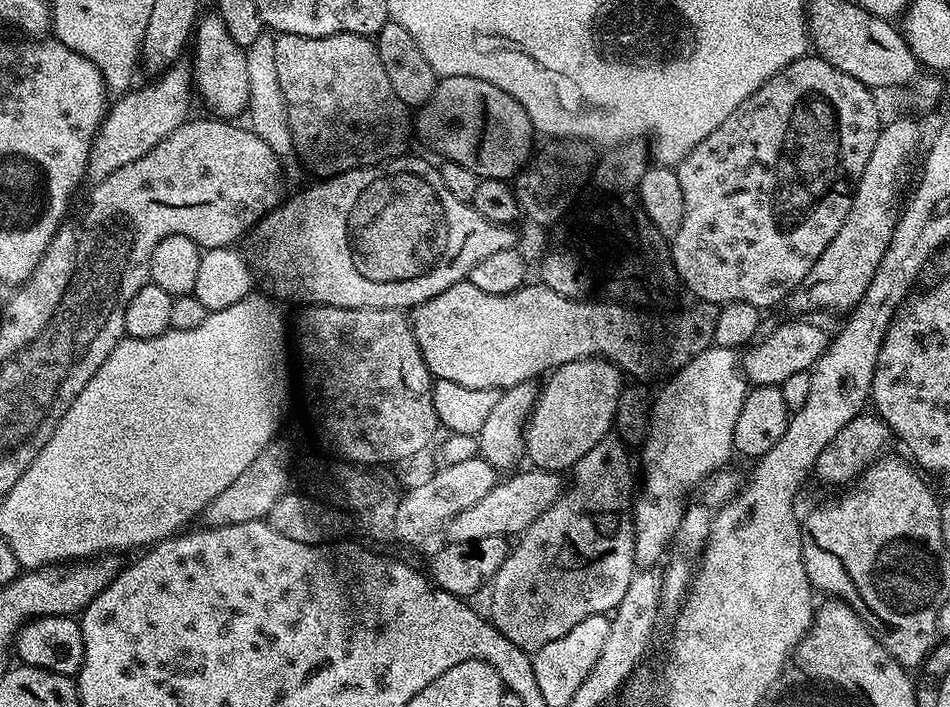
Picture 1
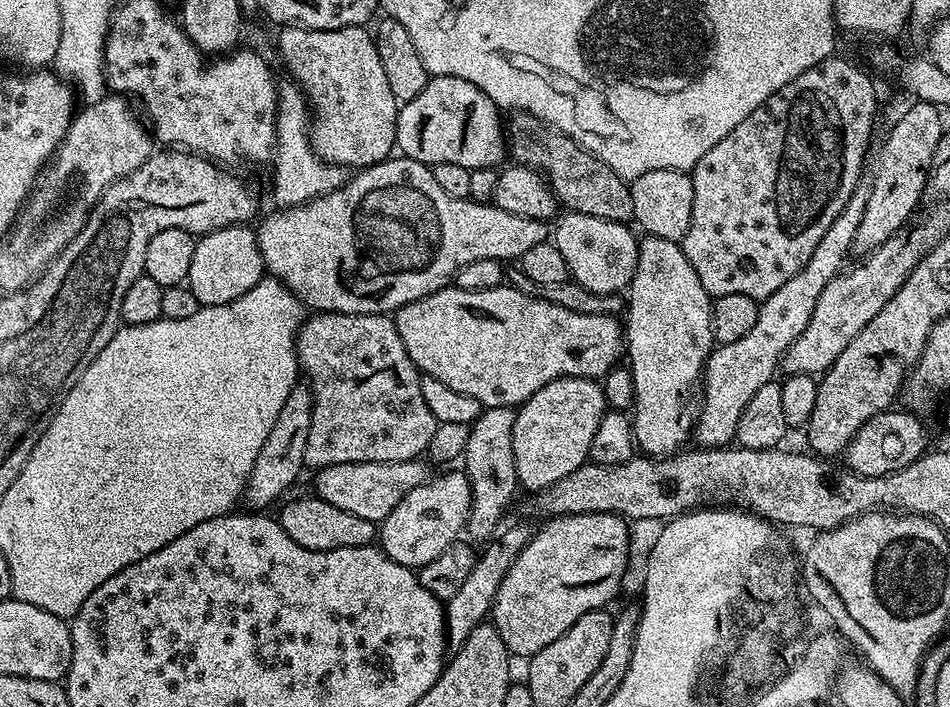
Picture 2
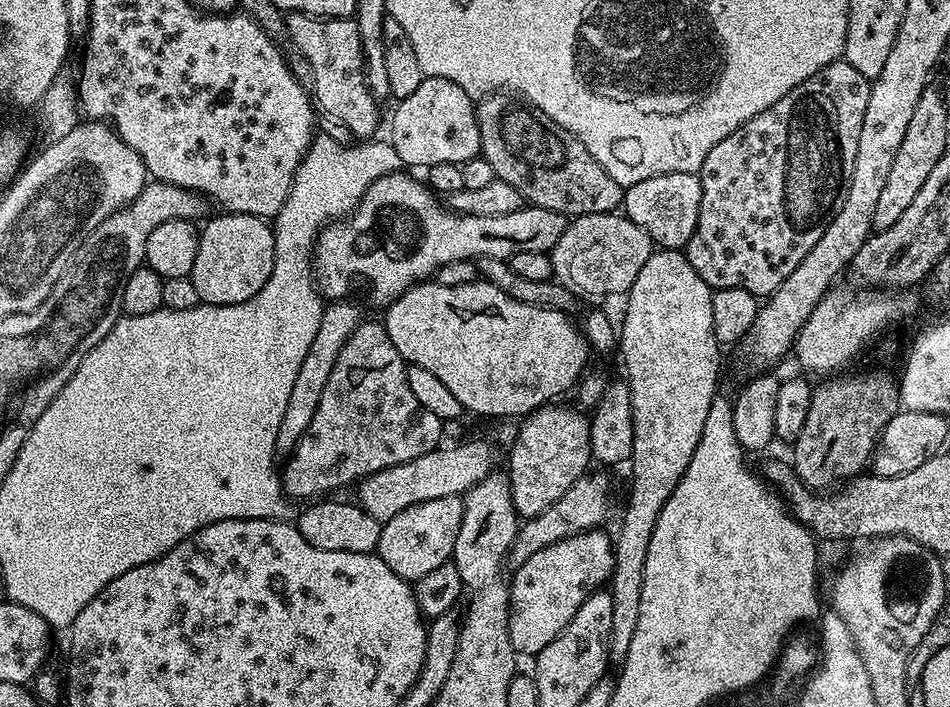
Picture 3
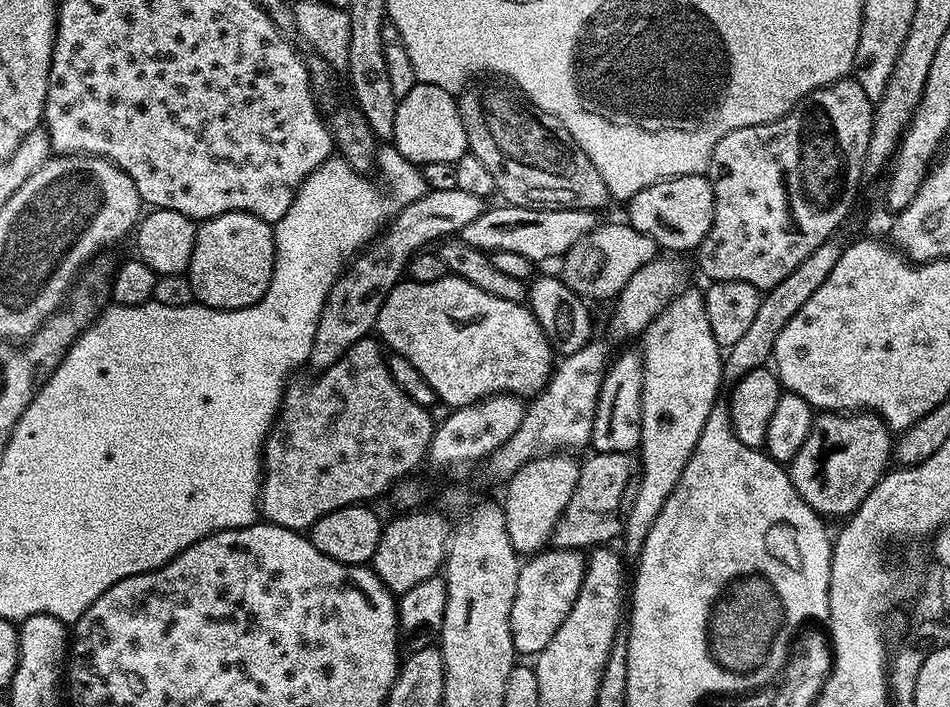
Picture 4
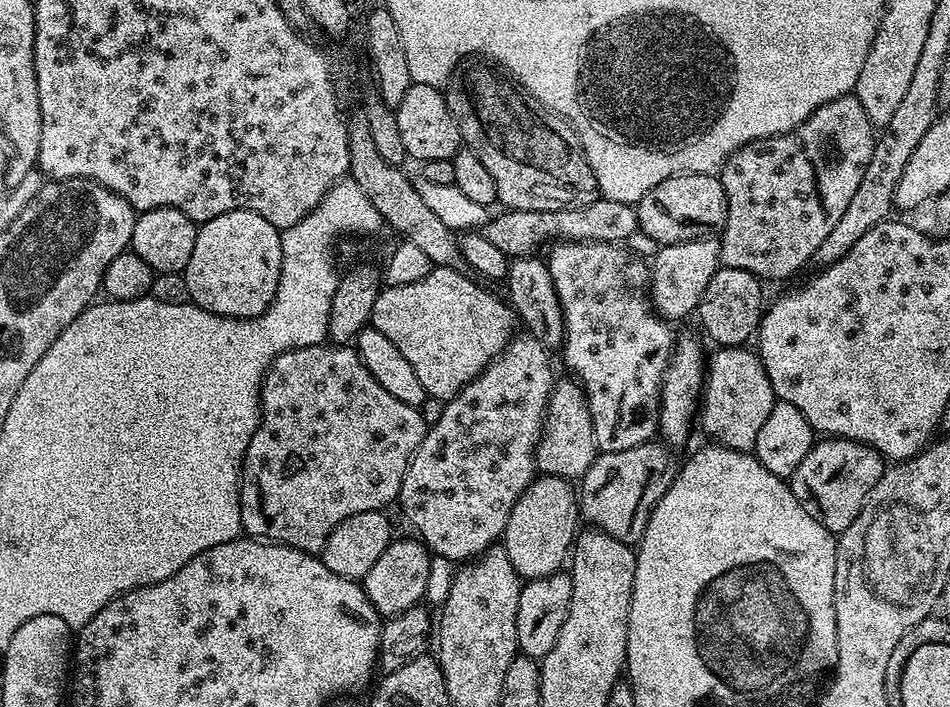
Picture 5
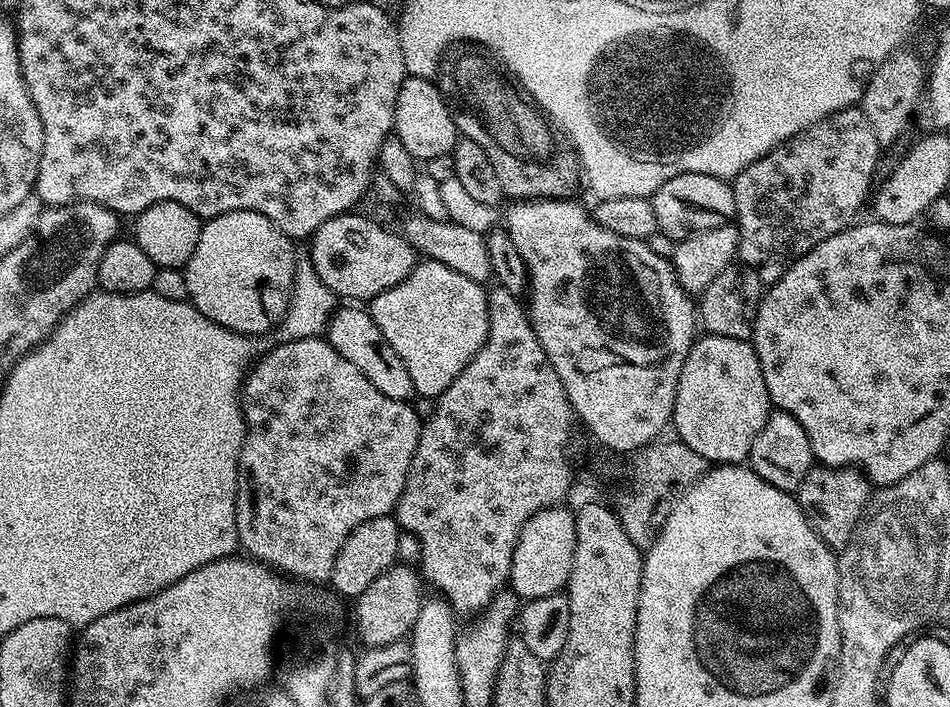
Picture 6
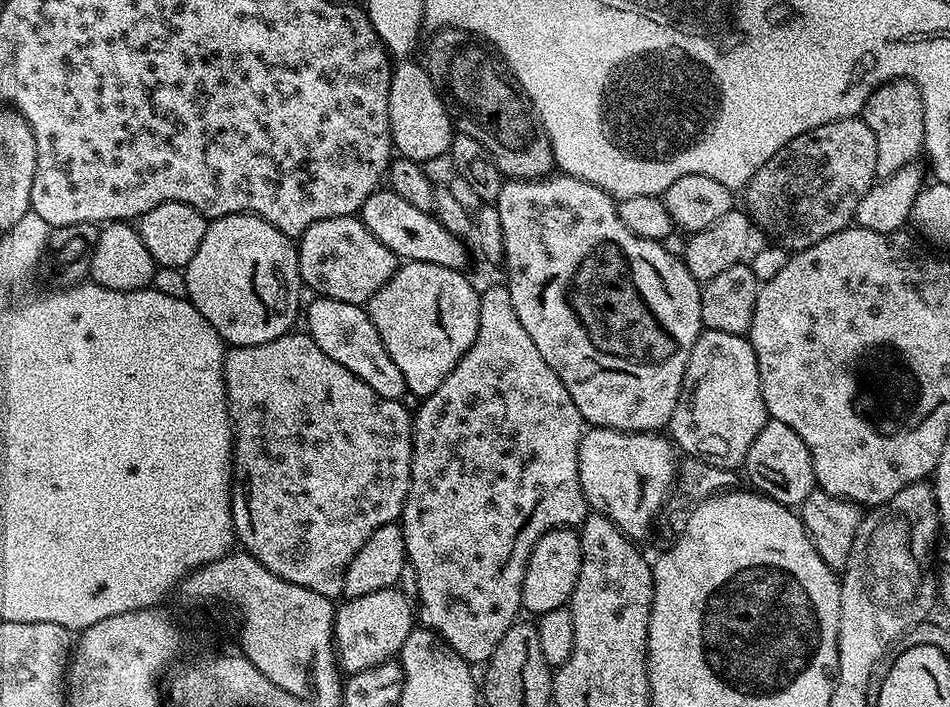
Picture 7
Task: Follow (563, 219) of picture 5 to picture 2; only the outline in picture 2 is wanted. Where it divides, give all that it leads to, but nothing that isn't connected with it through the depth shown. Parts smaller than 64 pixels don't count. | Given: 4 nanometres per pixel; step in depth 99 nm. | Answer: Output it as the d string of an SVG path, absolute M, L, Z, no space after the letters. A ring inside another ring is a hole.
M401 155L372 164L368 168L359 169L344 187L332 192L329 196L320 196L317 200L311 200L309 204L284 206L276 211L280 212L270 213L261 222L260 228L255 229L267 275L284 281L296 293L296 297L300 299L300 303L304 305L305 309L315 310L317 313L337 312L338 314L354 314L355 316L394 314L402 306L406 306L410 302L418 302L418 298L426 298L438 290L449 287L455 281L458 270L462 270L462 266L470 266L470 262L478 262L482 258L501 262L515 261L522 254L526 254L526 250L534 250L534 246L545 243L550 236L550 228L545 221L510 214L491 202L479 204L471 198L467 200L450 198L450 194L445 194L442 186L438 186L438 181L434 179L429 165L417 160L411 161L407 156Z

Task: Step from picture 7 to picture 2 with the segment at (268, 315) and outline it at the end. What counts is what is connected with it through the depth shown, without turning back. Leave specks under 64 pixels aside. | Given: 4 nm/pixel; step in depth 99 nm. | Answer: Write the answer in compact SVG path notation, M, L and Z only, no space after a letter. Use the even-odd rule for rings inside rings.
M232 224L229 228L207 232L197 239L186 286L201 306L209 308L242 298L246 290L253 288L265 276L264 259L255 231L242 224Z

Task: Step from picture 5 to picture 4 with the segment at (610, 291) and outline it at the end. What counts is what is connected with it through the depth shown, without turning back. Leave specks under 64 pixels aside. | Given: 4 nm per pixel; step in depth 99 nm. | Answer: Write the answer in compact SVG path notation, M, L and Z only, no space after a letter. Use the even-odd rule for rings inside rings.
M624 352L613 359L604 375L602 390L596 407L591 447L596 452L635 453L642 438L642 378L644 361L641 353Z

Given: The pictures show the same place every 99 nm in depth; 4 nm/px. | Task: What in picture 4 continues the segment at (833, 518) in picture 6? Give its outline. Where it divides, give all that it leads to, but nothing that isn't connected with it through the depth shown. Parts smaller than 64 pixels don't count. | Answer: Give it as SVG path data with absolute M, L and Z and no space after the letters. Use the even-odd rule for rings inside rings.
M820 412L815 417L810 426L810 434L806 434L806 442L802 442L802 450L798 450L798 454L793 458L790 465L790 475L792 484L798 490L798 494L805 502L813 508L814 511L820 513L821 517L829 518L828 516L841 516L847 518L854 512L858 511L862 506L863 500L875 488L875 484L884 476L885 472L889 471L890 463L894 456L894 436L887 424L875 414L849 414L847 412Z

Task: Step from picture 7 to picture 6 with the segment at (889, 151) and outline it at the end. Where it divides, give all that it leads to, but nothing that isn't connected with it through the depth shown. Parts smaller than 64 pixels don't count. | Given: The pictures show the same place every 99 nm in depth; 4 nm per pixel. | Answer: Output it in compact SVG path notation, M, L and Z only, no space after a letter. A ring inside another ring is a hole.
M909 50L894 52L874 70L864 88L864 97L858 107L866 114L866 122L870 122L870 130L874 130L874 138L878 138L881 146L892 144L908 128L908 119L922 104L926 92L926 64Z

